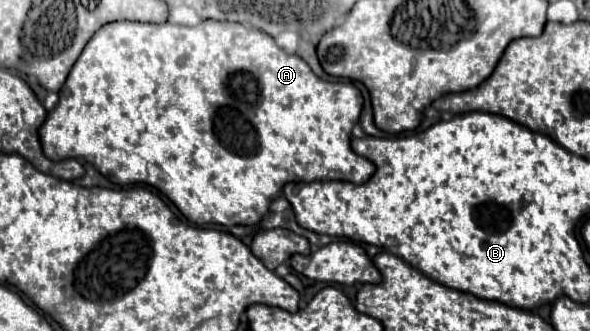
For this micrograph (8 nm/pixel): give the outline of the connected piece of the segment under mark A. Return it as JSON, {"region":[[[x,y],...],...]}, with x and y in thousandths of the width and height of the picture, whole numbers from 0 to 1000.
{"region":[[[197,63],[197,69],[183,69],[183,76],[176,76],[176,82],[169,82],[166,94],[163,94],[163,106],[149,124],[149,136],[142,142],[142,154],[139,154],[139,166],[129,178],[129,190],[125,190],[125,202],[122,202],[122,215],[119,215],[119,227],[115,227],[115,239],[112,239],[112,251],[108,251],[108,263],[102,269],[102,305],[98,305],[98,317],[95,317],[95,329],[92,335],[85,335],[81,341],[81,353],[78,353],[78,366],[75,366],[75,378],[68,384],[68,432],[71,432],[71,450],[75,450],[75,468],[81,474],[81,480],[88,480],[92,486],[92,474],[95,474],[95,486],[105,486],[105,480],[115,480],[115,474],[125,474],[125,480],[146,480],[149,492],[156,492],[180,541],[186,541],[190,553],[197,553],[197,559],[220,559],[220,553],[244,553],[244,559],[258,559],[258,565],[264,565],[275,589],[281,589],[305,637],[308,637],[308,650],[322,668],[322,674],[329,674],[329,680],[359,680],[359,674],[369,674],[369,680],[383,680],[383,686],[390,686],[390,680],[434,680],[434,674],[441,674],[441,662],[451,650],[451,644],[458,644],[458,619],[461,619],[461,607],[468,601],[468,595],[475,595],[475,583],[478,583],[478,571],[481,571],[481,559],[485,553],[508,553],[508,547],[515,547],[515,553],[525,553],[525,547],[549,547],[549,541],[566,541],[566,547],[593,547],[593,553],[620,553],[627,535],[631,535],[631,523],[637,517],[637,505],[634,505],[634,492],[631,486],[624,486],[620,474],[610,474],[610,468],[603,468],[600,456],[597,456],[597,444],[593,444],[593,420],[597,420],[597,384],[607,372],[607,360],[610,360],[610,341],[614,341],[614,317],[617,317],[617,299],[614,299],[614,287],[610,287],[610,275],[607,275],[607,263],[600,263],[597,251],[563,251],[563,245],[549,245],[549,239],[542,239],[539,227],[532,227],[532,215],[525,208],[525,196],[512,178],[512,172],[505,172],[505,166],[488,166],[478,142],[471,142],[468,136],[468,124],[458,112],[458,106],[451,106],[451,100],[444,100],[444,94],[427,94],[427,88],[417,88],[414,76],[407,76],[407,69],[383,69],[383,63],[373,63],[373,69],[366,69],[366,63],[346,63],[342,76],[336,76],[336,82],[312,82],[312,76],[292,76],[292,69],[271,69],[271,76],[264,76],[264,69],[227,69],[227,63]]]}

